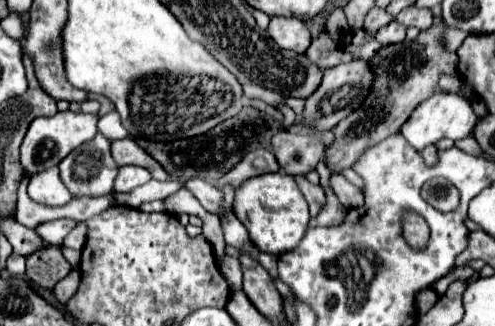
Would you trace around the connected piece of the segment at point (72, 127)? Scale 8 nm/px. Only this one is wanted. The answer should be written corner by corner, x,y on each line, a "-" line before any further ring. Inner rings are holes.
62,111
62,113
56,113
54,117
34,119
30,123
28,133
24,137
24,143
20,147
22,165
28,169
30,175
58,165
68,153
72,153
76,147
90,141
98,133
96,123
98,123
98,115
94,115
94,113
88,113
88,115
86,113
72,113
72,111

